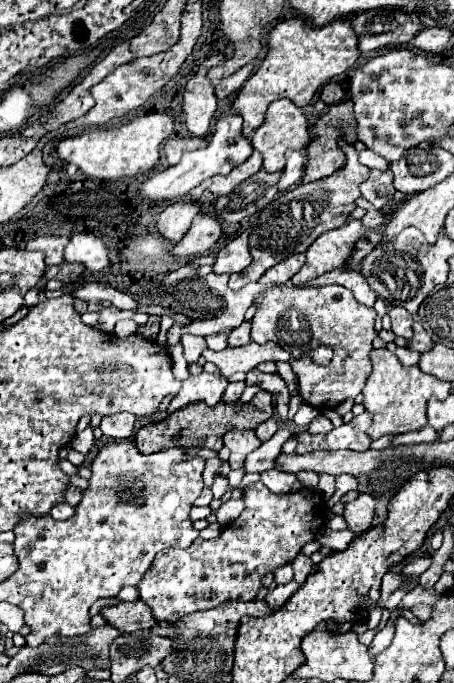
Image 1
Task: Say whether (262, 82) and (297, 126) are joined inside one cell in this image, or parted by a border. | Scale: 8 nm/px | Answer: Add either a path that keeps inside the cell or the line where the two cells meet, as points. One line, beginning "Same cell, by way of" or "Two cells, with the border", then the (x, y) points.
Two cells, with the border (249, 138), (254, 133), (254, 130), (264, 121), (266, 110), (274, 100), (287, 98), (298, 108), (305, 110)

